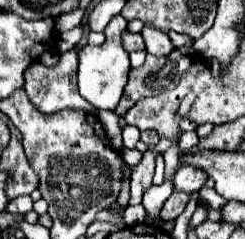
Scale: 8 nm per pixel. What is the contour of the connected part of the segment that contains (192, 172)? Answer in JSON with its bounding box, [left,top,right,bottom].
[173,167,207,195]

